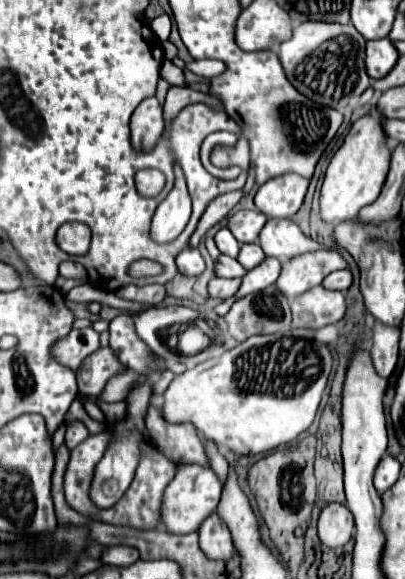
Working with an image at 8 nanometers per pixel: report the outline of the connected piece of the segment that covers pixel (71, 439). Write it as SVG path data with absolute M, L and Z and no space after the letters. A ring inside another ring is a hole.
M71 422L69 428L67 428L67 432L65 432L65 446L67 446L69 450L73 450L73 448L79 446L87 436L89 436L89 430L85 428L85 424L81 424L81 422Z

